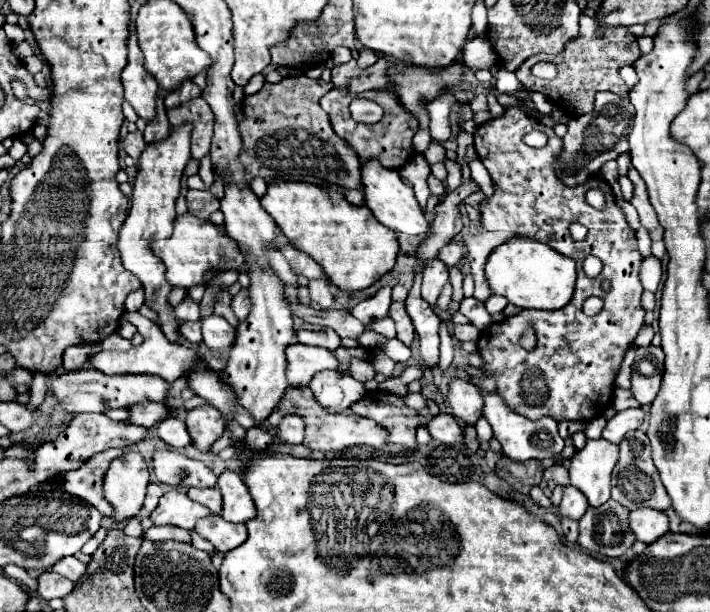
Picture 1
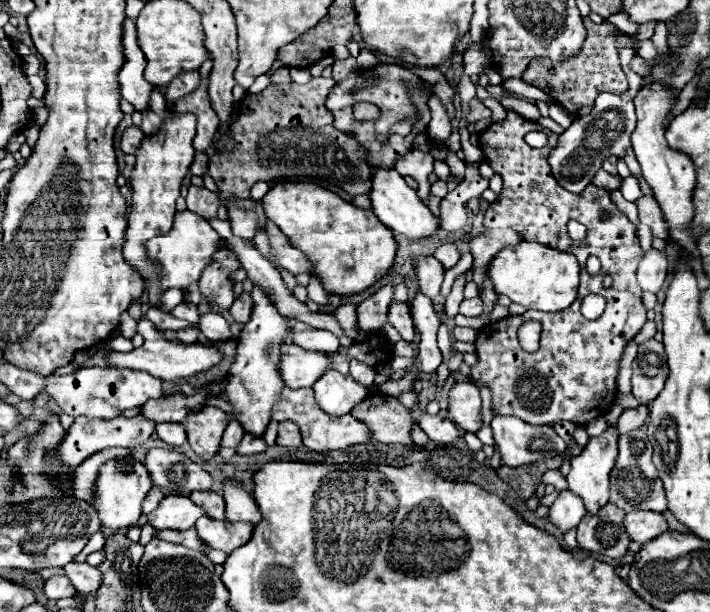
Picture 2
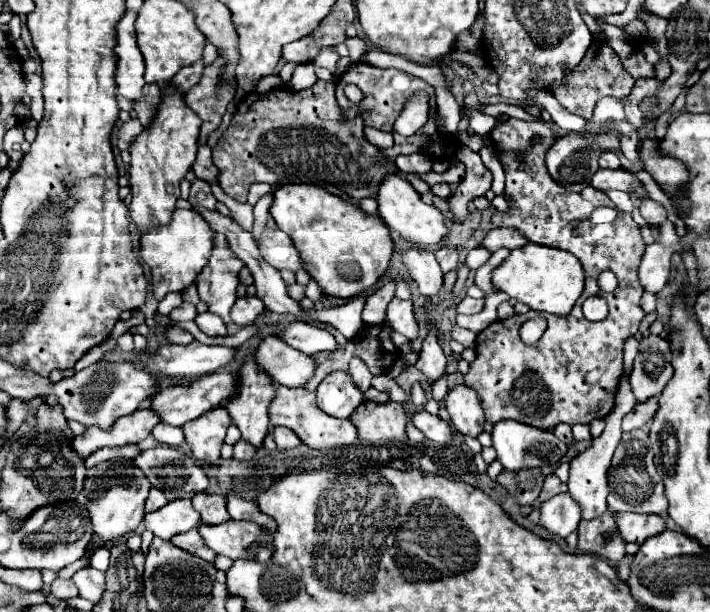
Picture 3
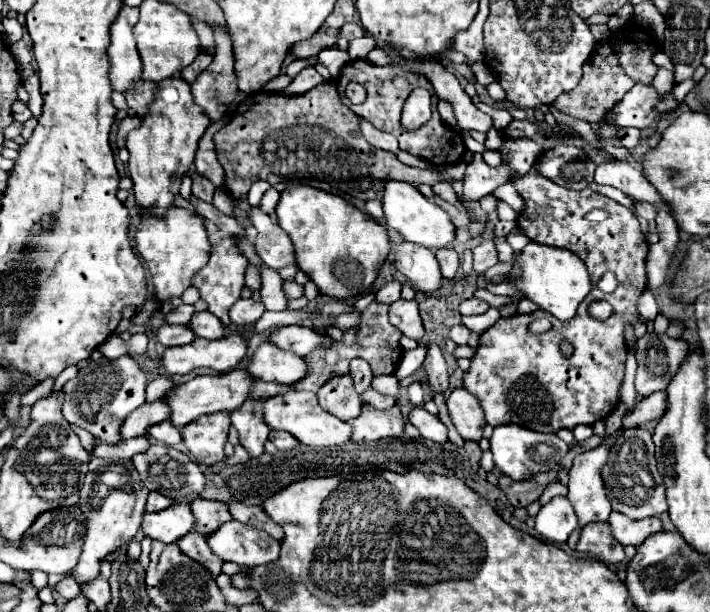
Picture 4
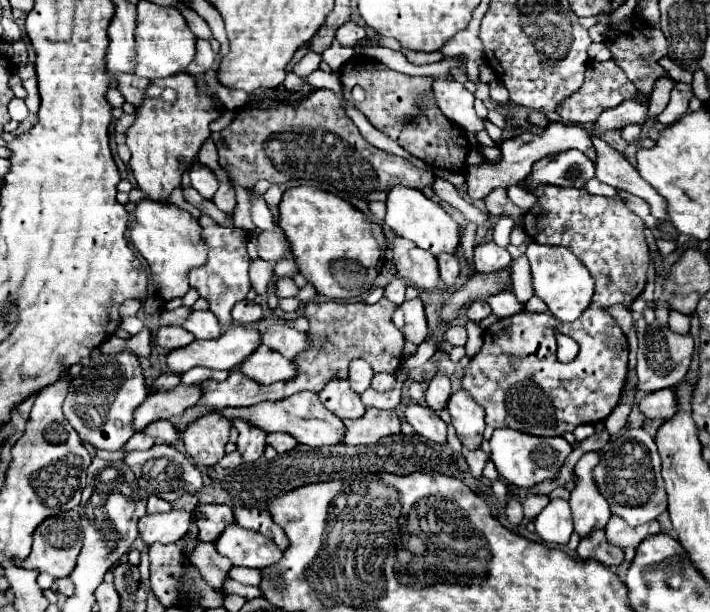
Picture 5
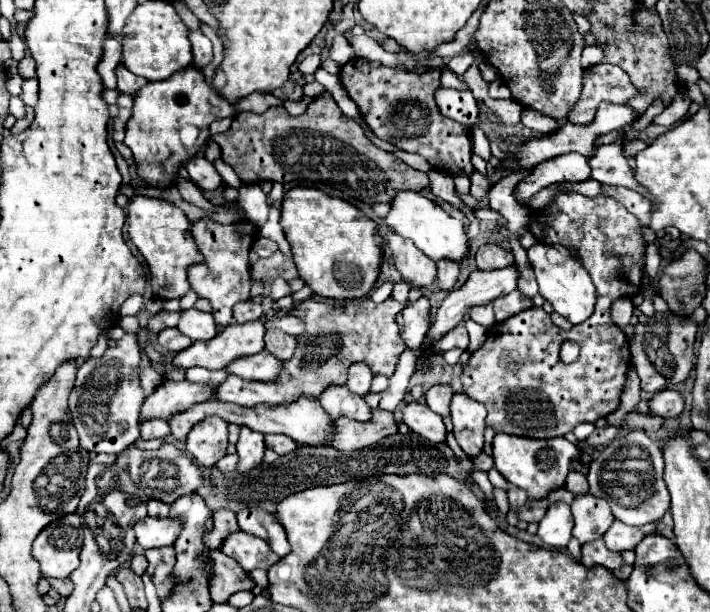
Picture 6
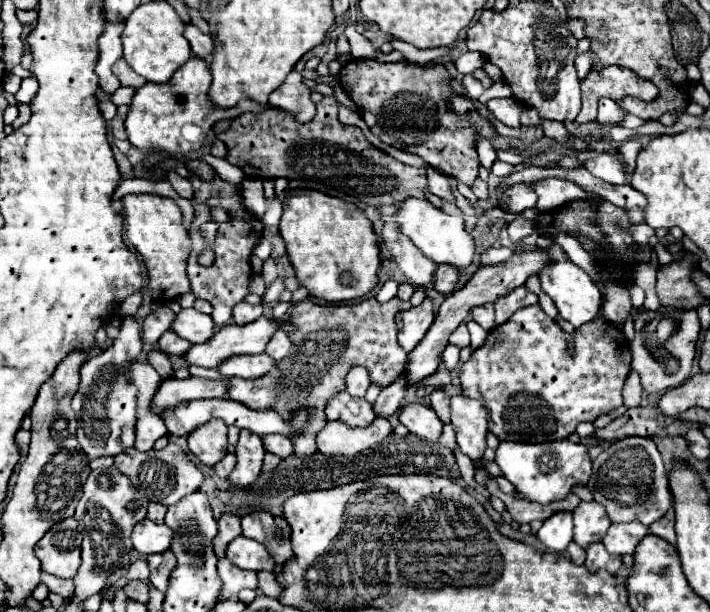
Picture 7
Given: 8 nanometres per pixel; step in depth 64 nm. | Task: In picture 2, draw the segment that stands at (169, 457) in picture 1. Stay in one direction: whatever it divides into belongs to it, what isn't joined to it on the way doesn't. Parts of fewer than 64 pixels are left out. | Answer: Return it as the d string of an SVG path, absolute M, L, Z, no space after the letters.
M152 448L144 458L144 466L154 486L166 494L174 492L188 496L194 490L210 490L214 484L212 476L198 462L192 462L178 450Z

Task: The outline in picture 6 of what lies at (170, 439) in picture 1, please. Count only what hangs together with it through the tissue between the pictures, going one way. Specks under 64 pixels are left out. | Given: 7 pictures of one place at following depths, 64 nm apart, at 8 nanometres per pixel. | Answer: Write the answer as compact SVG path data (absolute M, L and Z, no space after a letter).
M146 420L140 424L140 436L144 440L150 440L150 438L166 438L170 436L170 428L168 428L168 422L166 420Z

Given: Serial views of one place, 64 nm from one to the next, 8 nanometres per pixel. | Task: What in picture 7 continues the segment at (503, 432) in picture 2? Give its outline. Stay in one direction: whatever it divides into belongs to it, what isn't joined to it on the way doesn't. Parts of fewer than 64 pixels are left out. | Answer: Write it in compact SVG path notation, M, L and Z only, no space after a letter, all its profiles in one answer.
M500 440L496 448L494 462L500 466L502 474L514 484L518 492L526 496L530 502L548 504L552 500L564 498L570 492L570 486L576 482L586 484L592 474L592 462L584 444L574 444L570 440L558 442L542 442L542 444L520 444Z

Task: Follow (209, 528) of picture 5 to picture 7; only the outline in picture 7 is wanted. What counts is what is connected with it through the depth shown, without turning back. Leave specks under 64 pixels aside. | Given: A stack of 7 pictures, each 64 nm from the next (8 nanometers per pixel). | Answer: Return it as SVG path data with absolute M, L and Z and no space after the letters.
M222 514L218 518L218 534L212 538L212 546L216 548L216 556L224 556L228 542L232 538L240 536L240 534L242 534L242 530L240 530L238 516L234 516L234 514Z

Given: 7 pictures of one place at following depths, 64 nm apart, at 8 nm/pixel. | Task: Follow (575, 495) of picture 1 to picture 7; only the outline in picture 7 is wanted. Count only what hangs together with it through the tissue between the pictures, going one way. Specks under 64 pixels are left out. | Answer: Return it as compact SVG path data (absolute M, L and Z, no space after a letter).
M556 512L544 520L536 534L550 552L564 552L572 540L572 512Z

